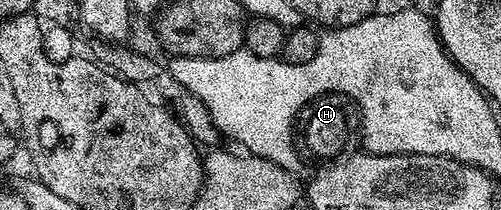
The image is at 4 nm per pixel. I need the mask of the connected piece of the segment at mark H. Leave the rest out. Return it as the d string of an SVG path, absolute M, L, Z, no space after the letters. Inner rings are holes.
M341 88L333 90L319 90L318 93L312 93L310 98L302 102L298 106L294 114L291 114L290 122L290 138L288 144L283 144L281 148L256 148L252 151L258 158L264 160L272 160L272 164L280 164L280 168L284 168L288 172L297 174L299 179L309 180L320 176L320 172L324 172L328 168L336 168L336 164L342 160L348 160L353 154L363 154L365 158L401 158L402 156L410 156L409 150L391 150L378 151L370 149L370 145L366 143L366 114L362 104L352 94L347 93Z

